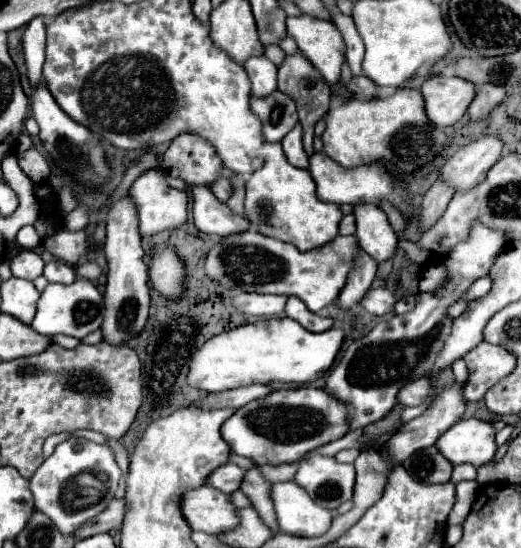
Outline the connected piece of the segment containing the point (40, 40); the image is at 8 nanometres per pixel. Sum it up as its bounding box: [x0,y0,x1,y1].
[23,17,45,87]

